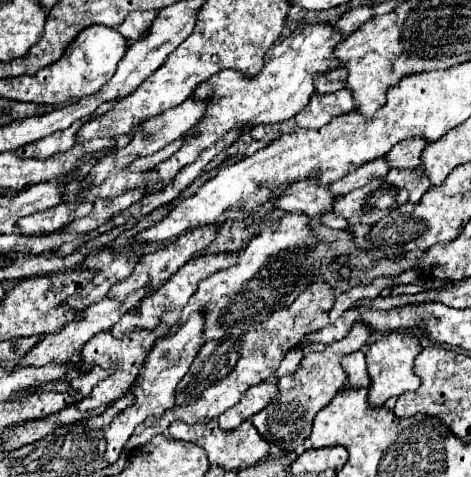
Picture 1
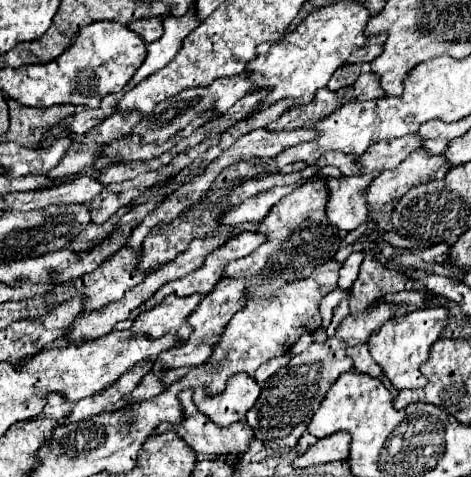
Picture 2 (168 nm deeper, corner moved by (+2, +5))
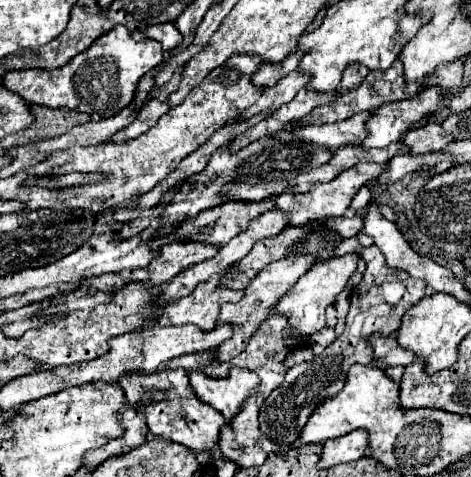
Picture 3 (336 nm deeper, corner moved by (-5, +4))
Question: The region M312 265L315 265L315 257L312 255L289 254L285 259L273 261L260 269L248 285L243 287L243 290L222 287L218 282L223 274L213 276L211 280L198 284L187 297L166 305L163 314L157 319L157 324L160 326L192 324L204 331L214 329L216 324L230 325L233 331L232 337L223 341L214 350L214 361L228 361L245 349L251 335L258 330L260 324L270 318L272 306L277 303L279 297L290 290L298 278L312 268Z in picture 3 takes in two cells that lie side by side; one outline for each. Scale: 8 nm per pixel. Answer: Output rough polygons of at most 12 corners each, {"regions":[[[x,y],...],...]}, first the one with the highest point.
{"regions":[[[312,255],[273,261],[221,305],[233,334],[214,350],[225,362],[245,349],[280,296],[315,265]],[[200,283],[187,297],[166,305],[160,326],[216,327],[221,305],[240,301],[243,290]]]}

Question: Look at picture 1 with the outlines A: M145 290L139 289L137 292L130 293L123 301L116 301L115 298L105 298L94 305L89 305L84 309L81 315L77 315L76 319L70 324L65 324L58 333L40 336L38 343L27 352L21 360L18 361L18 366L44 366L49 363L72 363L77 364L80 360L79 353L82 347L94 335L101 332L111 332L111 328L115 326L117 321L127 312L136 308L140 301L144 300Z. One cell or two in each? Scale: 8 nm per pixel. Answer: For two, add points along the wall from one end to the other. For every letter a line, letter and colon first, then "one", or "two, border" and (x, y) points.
A: one

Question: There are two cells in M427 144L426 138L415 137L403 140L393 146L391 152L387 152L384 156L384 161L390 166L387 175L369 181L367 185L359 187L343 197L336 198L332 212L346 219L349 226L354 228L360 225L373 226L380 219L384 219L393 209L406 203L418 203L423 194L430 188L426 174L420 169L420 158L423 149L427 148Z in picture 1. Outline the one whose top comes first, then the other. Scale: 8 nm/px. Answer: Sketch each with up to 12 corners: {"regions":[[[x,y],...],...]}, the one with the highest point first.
{"regions":[[[426,138],[399,142],[384,161],[390,169],[420,167]],[[420,167],[390,169],[336,198],[352,228],[373,226],[418,203],[430,182]]]}

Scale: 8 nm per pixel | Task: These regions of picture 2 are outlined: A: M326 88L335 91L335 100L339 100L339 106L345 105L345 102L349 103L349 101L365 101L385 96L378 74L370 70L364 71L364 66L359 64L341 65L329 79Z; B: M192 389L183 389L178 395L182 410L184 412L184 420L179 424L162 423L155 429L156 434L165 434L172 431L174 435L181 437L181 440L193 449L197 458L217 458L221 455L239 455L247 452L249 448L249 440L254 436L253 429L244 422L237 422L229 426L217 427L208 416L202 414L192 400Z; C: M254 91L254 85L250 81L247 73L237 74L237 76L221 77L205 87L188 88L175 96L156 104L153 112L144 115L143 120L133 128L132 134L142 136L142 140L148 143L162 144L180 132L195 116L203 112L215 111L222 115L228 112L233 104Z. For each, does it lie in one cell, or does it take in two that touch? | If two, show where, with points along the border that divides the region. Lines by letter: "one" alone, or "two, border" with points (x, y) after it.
A: two, border (363, 70), (354, 82), (347, 87), (335, 91)
B: one
C: one

